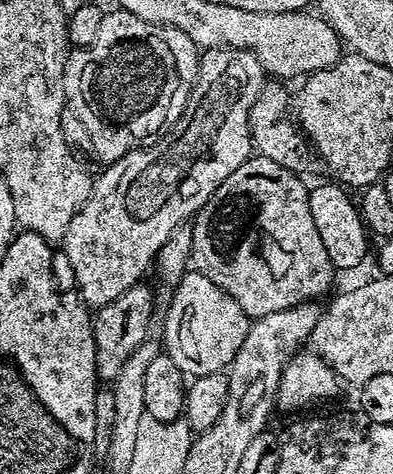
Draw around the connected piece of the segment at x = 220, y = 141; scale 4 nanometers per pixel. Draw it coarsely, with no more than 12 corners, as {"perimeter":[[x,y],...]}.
{"perimeter":[[208,49],[184,115],[103,168],[62,246],[83,306],[141,282],[253,154],[264,66]]}

